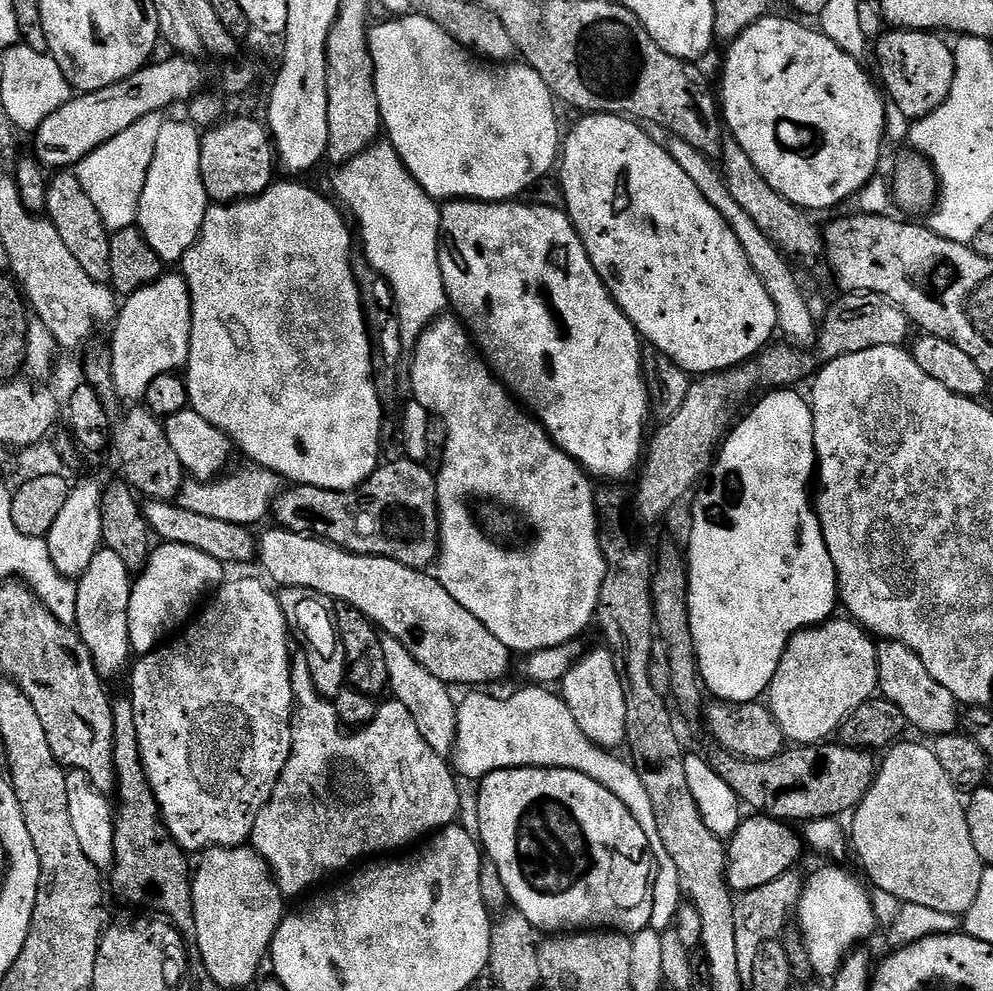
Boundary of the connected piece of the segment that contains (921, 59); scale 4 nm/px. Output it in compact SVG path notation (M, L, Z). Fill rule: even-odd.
M888 30L875 41L874 56L876 52L876 64L880 67L879 83L887 99L906 114L909 122L921 120L926 114L938 110L938 106L946 102L950 86L954 86L956 53L943 38L932 30Z

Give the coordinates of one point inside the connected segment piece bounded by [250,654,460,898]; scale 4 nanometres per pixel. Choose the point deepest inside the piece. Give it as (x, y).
(343, 795)

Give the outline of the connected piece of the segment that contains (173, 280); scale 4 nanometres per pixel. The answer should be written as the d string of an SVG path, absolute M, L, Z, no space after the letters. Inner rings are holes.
M161 275L159 280L146 285L119 305L112 332L112 377L116 387L115 395L124 400L143 401L146 390L154 378L171 372L179 373L187 365L192 337L192 295L183 275Z

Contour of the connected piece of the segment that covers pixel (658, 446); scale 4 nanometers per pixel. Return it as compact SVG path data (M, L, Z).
M773 343L737 368L728 368L725 372L713 372L692 380L686 402L682 402L676 413L661 423L664 425L647 445L646 463L639 473L640 485L636 488L636 516L642 523L658 523L688 491L691 493L697 487L696 479L703 472L705 475L709 471L729 431L728 415L739 404L747 405L757 395L756 388L788 390L796 386L799 380L807 381L813 375L812 360L807 356L809 353L791 343L781 343Z

